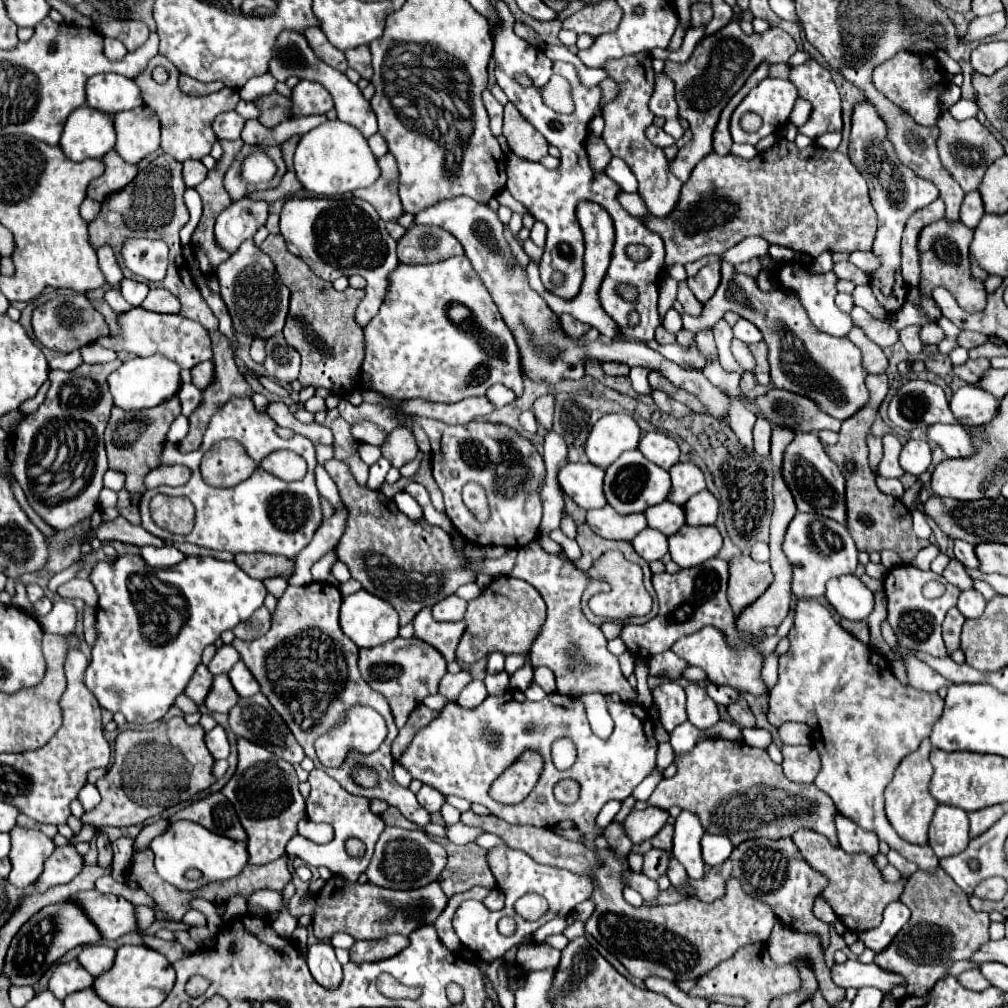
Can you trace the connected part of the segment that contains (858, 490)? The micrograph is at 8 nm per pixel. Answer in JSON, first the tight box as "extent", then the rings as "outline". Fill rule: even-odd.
{"extent":[826,374,928,564],"outline":[[[868,374],[866,386],[870,392],[870,402],[854,414],[854,418],[846,418],[842,422],[842,428],[838,432],[840,440],[834,446],[826,448],[826,454],[836,462],[836,466],[842,470],[842,476],[846,478],[846,504],[848,504],[848,530],[852,538],[856,540],[858,550],[864,552],[882,552],[892,550],[896,552],[904,564],[910,564],[916,554],[928,546],[928,540],[918,540],[918,536],[912,530],[912,514],[910,510],[894,496],[884,494],[876,486],[876,478],[868,466],[868,446],[866,446],[866,434],[870,432],[870,426],[876,420],[878,408],[888,392],[888,376],[886,374]]]}

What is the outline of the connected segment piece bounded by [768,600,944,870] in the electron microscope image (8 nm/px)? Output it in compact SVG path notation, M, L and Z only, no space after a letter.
M798 600L794 612L794 632L788 632L790 650L780 658L780 678L778 684L770 690L768 720L774 726L780 726L788 720L804 722L814 730L814 746L820 752L822 768L814 784L826 792L838 812L850 818L864 830L874 832L880 840L888 842L892 850L902 854L906 860L918 864L920 870L934 870L938 858L928 844L918 846L910 844L894 832L886 814L884 814L884 786L892 780L892 774L900 760L914 752L922 738L930 734L932 724L940 718L944 700L938 694L926 694L914 690L910 684L904 686L898 682L888 666L888 660L876 650L860 644L854 636L840 628L840 624L830 616L830 612L814 600Z

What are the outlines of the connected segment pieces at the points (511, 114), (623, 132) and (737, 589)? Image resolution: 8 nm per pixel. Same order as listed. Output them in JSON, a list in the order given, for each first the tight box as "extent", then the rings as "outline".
[{"extent":[504,102,548,162],"outline":[[[512,102],[504,106],[504,136],[508,140],[510,150],[520,158],[538,162],[548,154],[546,138],[522,118],[522,114]]]},{"extent":[602,52,682,216],"outline":[[[640,52],[634,56],[610,60],[602,68],[608,72],[608,78],[612,78],[618,84],[618,96],[602,108],[602,118],[606,124],[602,132],[602,140],[610,148],[612,156],[622,158],[638,178],[640,184],[638,194],[644,200],[648,212],[654,216],[668,216],[676,206],[682,182],[668,172],[668,160],[662,154],[662,148],[652,146],[644,134],[644,130],[654,120],[654,114],[648,108],[648,100],[652,96],[652,86],[654,86],[652,56],[650,52]]]},{"extent":[728,554,774,618],"outline":[[[742,554],[730,562],[730,582],[728,582],[728,602],[738,618],[746,606],[750,606],[762,592],[772,584],[774,574],[770,564],[754,562],[748,554]]]}]

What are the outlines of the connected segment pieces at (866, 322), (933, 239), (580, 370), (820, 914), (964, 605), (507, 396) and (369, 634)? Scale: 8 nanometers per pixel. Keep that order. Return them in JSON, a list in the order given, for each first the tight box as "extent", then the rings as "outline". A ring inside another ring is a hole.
[{"extent":[852,308,898,348],"outline":[[[854,308],[852,310],[852,322],[854,326],[862,328],[864,334],[876,342],[880,348],[886,348],[886,346],[892,346],[896,340],[898,340],[898,332],[888,324],[888,322],[880,322],[876,320],[872,314],[868,314],[864,308]]]},{"extent":[918,218,986,312],"outline":[[[946,218],[932,222],[922,228],[918,236],[918,252],[920,252],[920,290],[930,298],[934,288],[946,288],[958,302],[958,306],[966,312],[980,312],[986,306],[986,290],[980,280],[970,278],[970,256],[968,244],[972,240],[972,230],[962,222],[946,222]]]},{"extent":[416,196,730,424],"outline":[[[466,196],[442,200],[422,212],[416,214],[416,224],[436,224],[454,234],[464,250],[468,260],[472,262],[476,274],[482,278],[484,286],[492,294],[496,306],[500,308],[500,314],[504,322],[510,326],[516,344],[520,348],[522,356],[522,368],[532,380],[546,380],[546,382],[558,382],[564,378],[578,380],[584,376],[584,362],[582,358],[596,358],[600,362],[624,362],[630,368],[642,366],[648,370],[656,370],[664,374],[674,386],[694,394],[706,408],[706,412],[712,418],[718,418],[720,422],[730,424],[730,400],[724,392],[720,392],[700,370],[690,370],[682,368],[658,354],[656,350],[650,350],[646,344],[640,342],[606,342],[606,340],[594,340],[594,342],[584,342],[584,340],[574,340],[566,336],[562,330],[556,328],[560,322],[558,316],[550,312],[546,302],[528,286],[526,272],[516,264],[516,260],[510,254],[510,246],[504,240],[502,234],[502,222],[496,212],[492,212],[486,204],[474,202]]]},{"extent":[814,898,836,924],"outline":[[[816,898],[814,914],[816,914],[816,918],[820,918],[822,922],[828,922],[828,924],[832,924],[836,920],[836,914],[830,910],[830,906],[822,898]]]},{"extent":[958,590,986,618],"outline":[[[962,590],[960,598],[958,598],[958,610],[966,616],[966,618],[978,618],[982,616],[986,606],[986,600],[980,592],[976,590]]]},{"extent":[486,384,516,408],"outline":[[[494,384],[494,386],[490,386],[490,390],[486,390],[486,398],[490,398],[496,408],[502,408],[502,406],[510,404],[516,398],[516,394],[502,384]]]},{"extent":[340,590,398,648],"outline":[[[360,590],[342,600],[340,628],[358,648],[372,648],[398,636],[398,614],[388,602]]]}]

